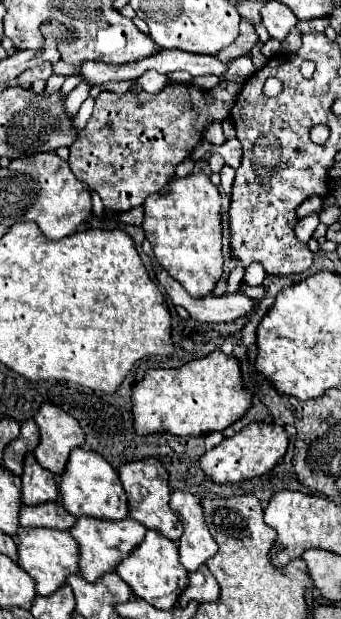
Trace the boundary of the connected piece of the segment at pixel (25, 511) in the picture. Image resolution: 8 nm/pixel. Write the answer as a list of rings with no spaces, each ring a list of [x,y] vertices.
[[[53,500],[37,506],[21,504],[19,522],[21,526],[53,526],[57,530],[69,530],[75,524],[75,518],[61,506],[61,502]]]

